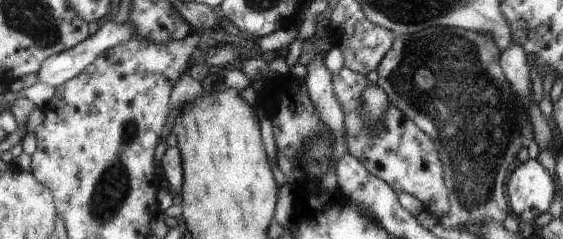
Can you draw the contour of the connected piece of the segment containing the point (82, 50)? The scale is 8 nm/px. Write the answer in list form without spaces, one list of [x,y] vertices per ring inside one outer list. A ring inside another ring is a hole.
[[[112,19],[106,20],[94,34],[77,46],[46,59],[38,73],[38,81],[53,85],[57,89],[62,83],[66,83],[66,80],[80,75],[106,50],[134,38],[138,37],[135,37],[134,28],[128,20],[121,24]]]

